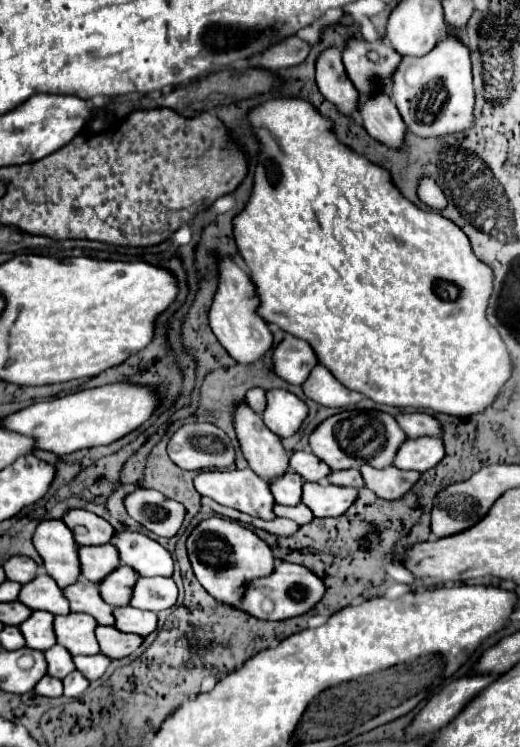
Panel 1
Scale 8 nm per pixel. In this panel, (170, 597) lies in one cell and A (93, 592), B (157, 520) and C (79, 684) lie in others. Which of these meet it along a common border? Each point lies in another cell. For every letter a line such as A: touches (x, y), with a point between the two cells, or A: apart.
A: apart
B: apart
C: apart

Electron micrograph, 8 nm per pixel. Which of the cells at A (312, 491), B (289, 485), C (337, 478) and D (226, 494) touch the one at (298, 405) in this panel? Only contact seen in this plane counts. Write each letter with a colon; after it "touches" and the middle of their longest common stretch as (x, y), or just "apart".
A: apart
B: apart
C: apart
D: apart

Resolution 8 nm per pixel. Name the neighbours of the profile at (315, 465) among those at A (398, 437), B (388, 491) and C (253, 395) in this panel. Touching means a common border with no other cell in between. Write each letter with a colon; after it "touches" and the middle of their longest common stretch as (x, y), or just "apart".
A: touches (321, 459)
B: apart
C: apart

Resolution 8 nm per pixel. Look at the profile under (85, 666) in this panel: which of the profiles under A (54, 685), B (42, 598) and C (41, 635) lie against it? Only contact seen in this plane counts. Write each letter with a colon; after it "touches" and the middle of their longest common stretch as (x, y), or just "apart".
A: apart
B: apart
C: apart

